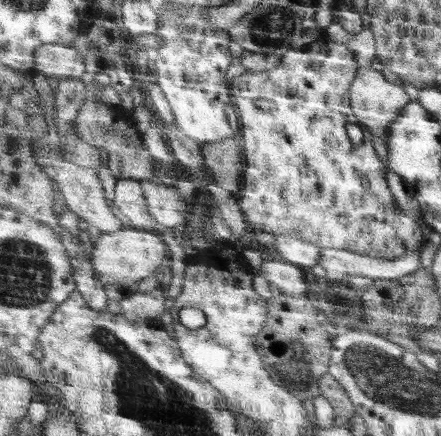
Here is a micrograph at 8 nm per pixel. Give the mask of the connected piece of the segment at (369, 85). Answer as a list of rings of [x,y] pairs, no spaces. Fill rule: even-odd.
[[[372,65],[362,66],[358,77],[355,79],[351,98],[355,114],[358,115],[366,132],[383,138],[385,142],[390,137],[395,122],[402,116],[405,108],[413,102],[411,94],[407,94],[405,88],[389,82],[385,78],[385,74],[373,68]]]

